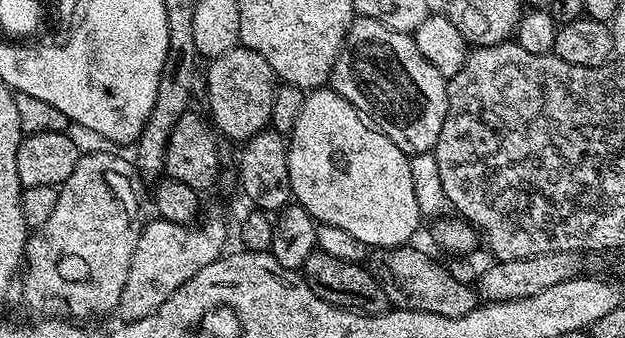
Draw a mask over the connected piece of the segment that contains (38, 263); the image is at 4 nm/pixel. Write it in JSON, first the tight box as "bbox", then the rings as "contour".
{"bbox":[23,152,145,322],"contour":[[[91,152],[80,155],[77,166],[73,174],[59,188],[59,197],[57,198],[57,207],[53,210],[53,215],[49,217],[49,222],[45,226],[34,229],[33,234],[28,235],[27,251],[25,253],[25,272],[27,268],[27,277],[23,280],[23,300],[32,308],[39,312],[43,318],[74,318],[76,321],[83,322],[86,316],[107,316],[116,311],[119,307],[121,290],[125,290],[125,278],[129,278],[129,266],[133,258],[133,250],[137,250],[139,233],[143,230],[145,223],[144,217],[139,217],[139,192],[135,189],[135,183],[140,183],[141,177],[135,171],[134,163],[123,156],[114,156],[111,152]]]}

